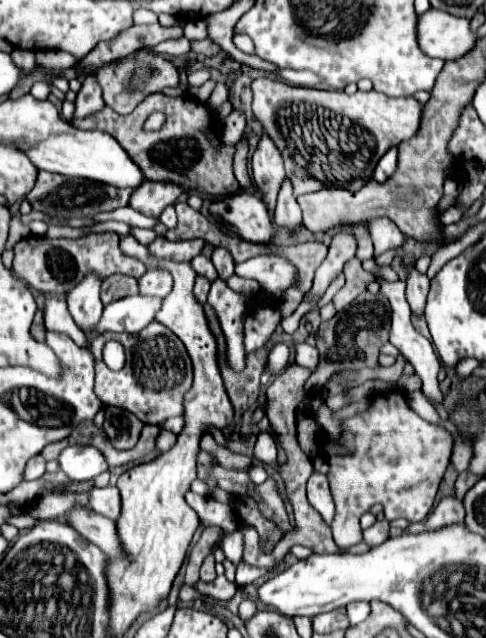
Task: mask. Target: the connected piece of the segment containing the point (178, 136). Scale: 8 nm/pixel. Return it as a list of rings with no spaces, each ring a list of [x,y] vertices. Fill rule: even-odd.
[[[151,94],[127,116],[119,116],[109,106],[103,106],[103,110],[87,118],[73,118],[71,124],[81,130],[107,130],[129,154],[129,158],[133,158],[147,180],[177,182],[185,190],[201,190],[215,196],[231,196],[239,190],[239,182],[233,176],[235,146],[221,144],[221,148],[215,150],[209,144],[203,130],[213,124],[211,112],[199,100],[193,102],[187,98]],[[157,110],[165,114],[165,124],[157,132],[145,132],[143,122]]]

